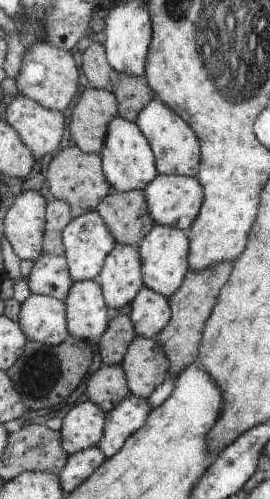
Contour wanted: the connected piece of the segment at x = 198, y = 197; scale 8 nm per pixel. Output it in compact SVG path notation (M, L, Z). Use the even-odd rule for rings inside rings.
M157 174L143 190L151 219L155 224L175 226L188 233L198 218L203 203L203 188L192 176Z

